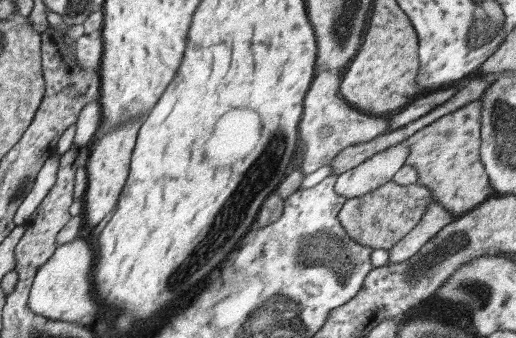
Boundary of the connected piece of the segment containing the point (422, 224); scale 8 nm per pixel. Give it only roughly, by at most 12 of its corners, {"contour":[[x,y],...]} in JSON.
{"contour":[[435,202],[389,249],[388,264],[415,256],[451,220]]}

